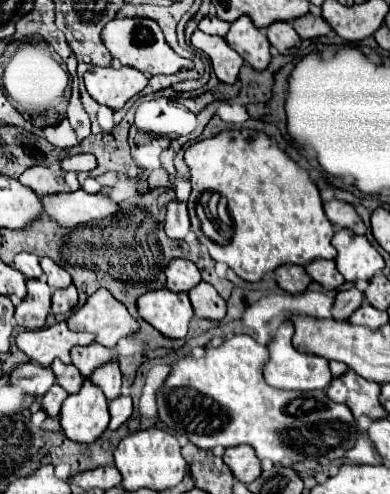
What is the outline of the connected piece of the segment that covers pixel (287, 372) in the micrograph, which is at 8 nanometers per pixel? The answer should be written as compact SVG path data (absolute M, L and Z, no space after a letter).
M284 319L280 323L280 327L276 329L276 335L272 337L272 341L266 345L270 357L262 367L262 375L264 381L276 389L286 389L286 391L314 391L314 389L326 389L328 383L332 381L332 373L328 367L328 359L320 357L320 355L312 355L312 353L304 353L298 351L292 345L292 337L294 337L294 323L290 319Z

